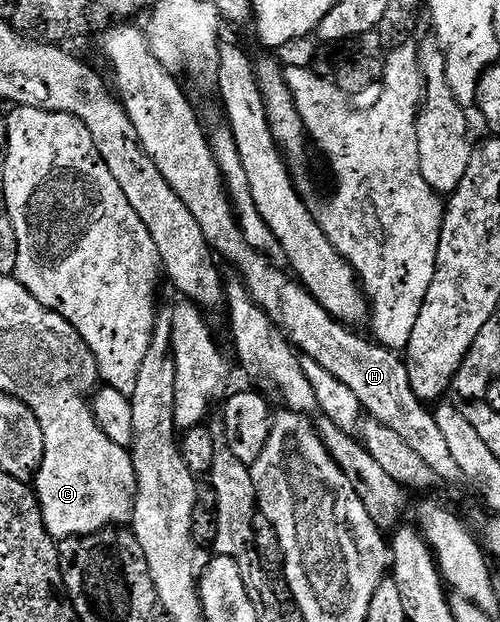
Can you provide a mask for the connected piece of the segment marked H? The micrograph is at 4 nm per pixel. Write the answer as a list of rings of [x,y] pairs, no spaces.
[[[122,23],[104,34],[105,57],[117,80],[116,96],[124,105],[131,123],[135,123],[135,131],[139,131],[139,143],[143,143],[155,167],[159,167],[163,179],[171,183],[175,195],[187,203],[187,211],[195,215],[195,223],[203,227],[210,249],[236,267],[254,303],[270,317],[295,350],[315,360],[346,384],[359,399],[362,410],[372,420],[383,423],[383,427],[391,427],[391,431],[395,431],[395,435],[399,435],[399,439],[427,463],[430,474],[443,481],[460,482],[463,474],[459,471],[459,463],[455,463],[447,447],[447,438],[443,431],[439,431],[439,423],[430,406],[411,391],[411,379],[404,360],[394,350],[384,349],[368,336],[361,337],[335,320],[299,281],[283,267],[283,270],[277,267],[268,254],[258,252],[243,239],[229,190],[209,145],[210,134],[201,126],[188,95],[177,82],[180,80],[159,63],[148,36],[135,26]]]

